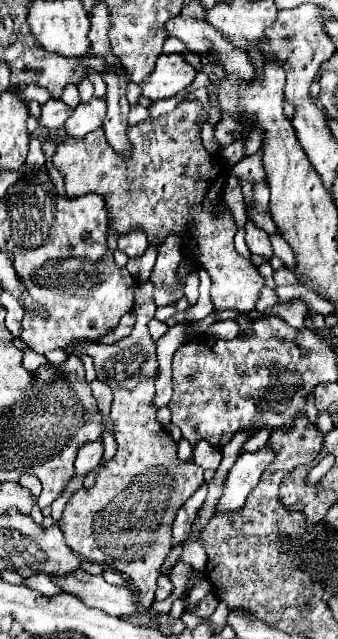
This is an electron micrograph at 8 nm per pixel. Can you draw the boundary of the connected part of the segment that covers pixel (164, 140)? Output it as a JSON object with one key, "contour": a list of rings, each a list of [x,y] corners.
{"contour":[[[184,99],[172,113],[128,127],[128,139],[134,147],[130,159],[116,155],[104,131],[98,129],[84,139],[68,137],[58,143],[52,163],[66,181],[68,197],[84,193],[104,195],[106,209],[112,213],[118,233],[142,227],[150,243],[162,243],[170,233],[180,235],[182,243],[186,243],[184,251],[212,277],[210,297],[214,307],[250,313],[260,299],[266,279],[250,259],[238,255],[234,249],[236,223],[230,211],[216,215],[228,173],[222,161],[217,160],[216,165],[202,145],[198,127],[200,111],[202,103],[198,99]]]}

